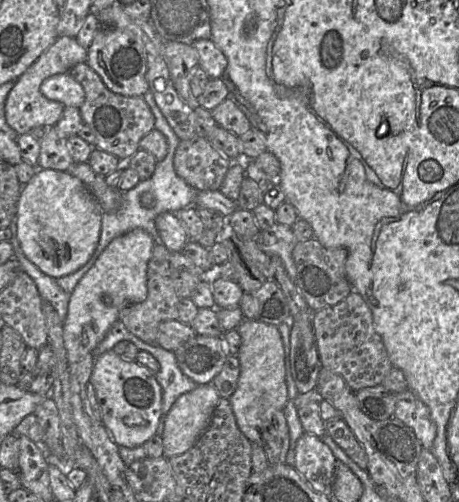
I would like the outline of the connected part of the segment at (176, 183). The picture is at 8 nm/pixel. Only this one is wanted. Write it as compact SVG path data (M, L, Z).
M148 90L143 99L150 107L154 117L154 128L163 133L168 141L168 153L164 160L157 162L153 175L147 180L140 180L132 189L123 192L122 205L116 212L103 212L101 221L101 232L98 246L89 261L72 274L55 278L57 284L66 292L71 293L80 279L94 265L99 255L118 236L124 235L135 229L142 229L149 233L154 239L154 244L159 242L159 235L155 225L156 218L165 212L177 213L187 207L193 206L197 190L180 178L174 170L174 154L179 145L180 139L175 134L166 118L157 106L153 94Z

